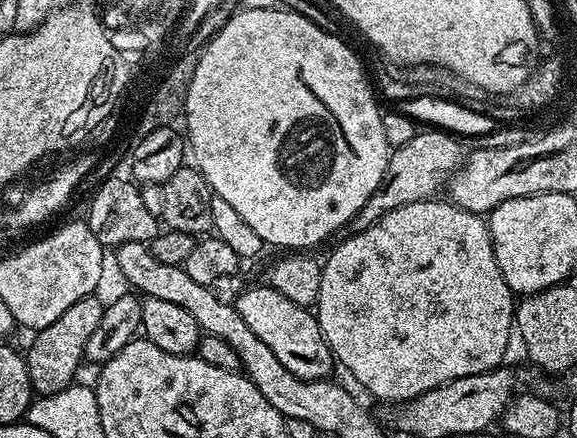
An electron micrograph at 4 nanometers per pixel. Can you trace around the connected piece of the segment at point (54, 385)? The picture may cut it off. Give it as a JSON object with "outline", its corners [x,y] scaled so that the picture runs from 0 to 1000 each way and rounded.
{"outline":[[[161,669],[142,678],[142,687],[128,687],[128,696],[121,696],[121,705],[114,705],[114,715],[101,724],[101,733],[80,742],[54,767],[55,785],[45,799],[45,817],[55,888],[64,904],[92,902],[127,881],[130,865],[125,863],[130,861],[139,829],[147,826],[149,779],[156,779],[156,760],[163,760],[163,751],[170,751],[170,733],[177,733],[184,692],[170,676],[172,671]]]}

